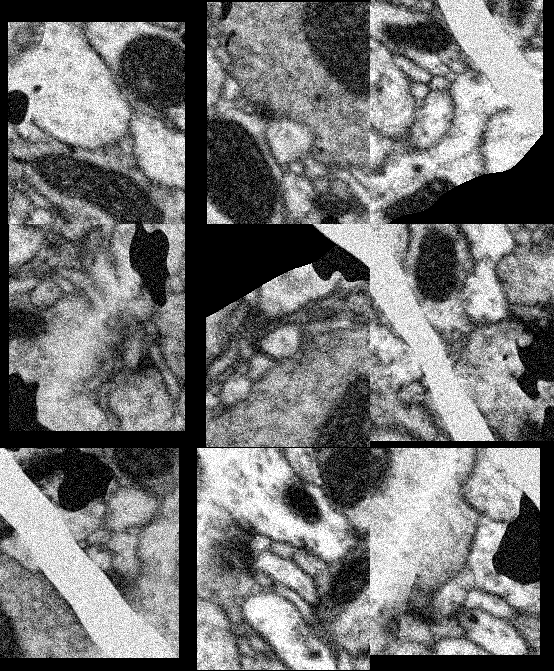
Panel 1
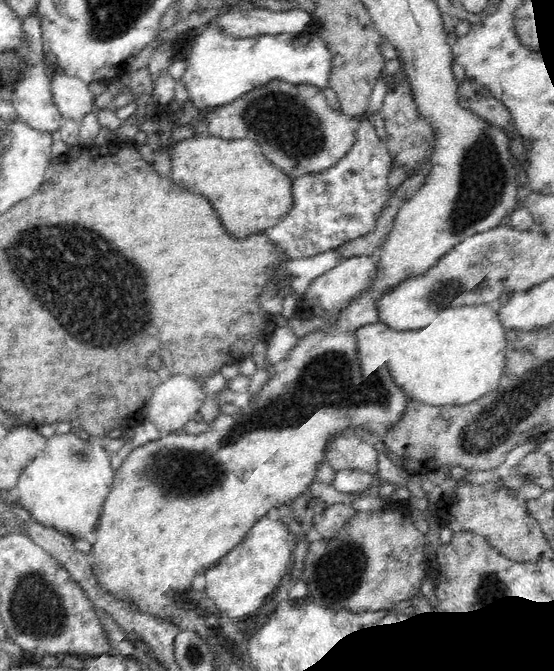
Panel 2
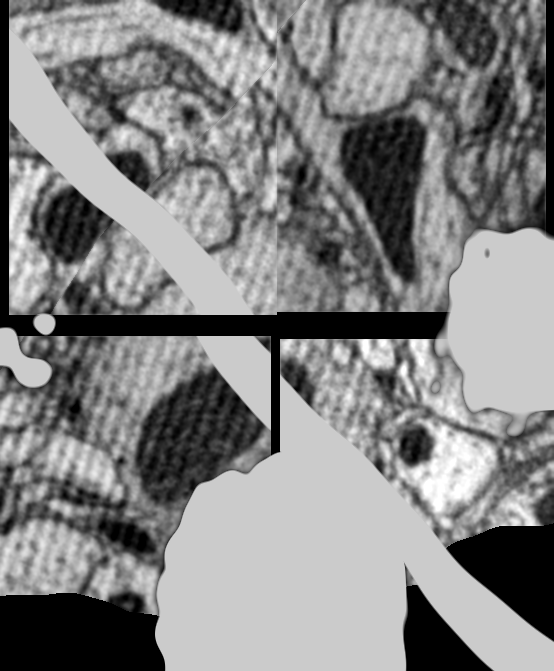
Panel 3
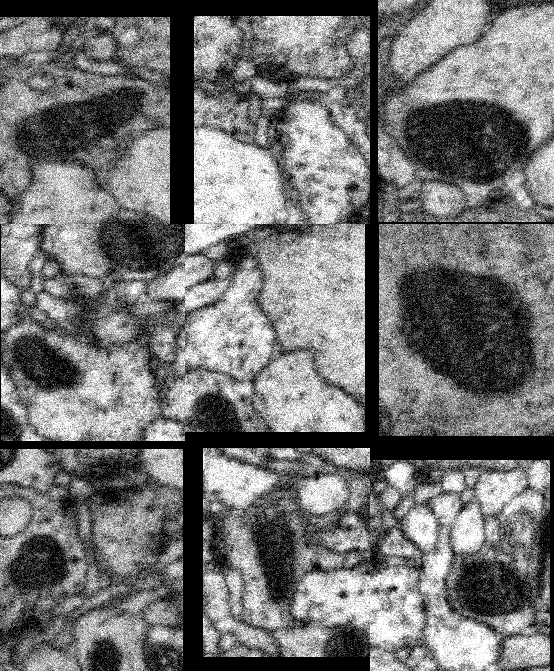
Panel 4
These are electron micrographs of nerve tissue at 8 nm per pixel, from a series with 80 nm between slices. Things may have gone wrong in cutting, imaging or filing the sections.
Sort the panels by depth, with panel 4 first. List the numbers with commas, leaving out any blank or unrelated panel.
4, 1, 2, 3

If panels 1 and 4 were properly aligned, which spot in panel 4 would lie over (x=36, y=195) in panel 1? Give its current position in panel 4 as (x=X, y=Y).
(x=129, y=69)

